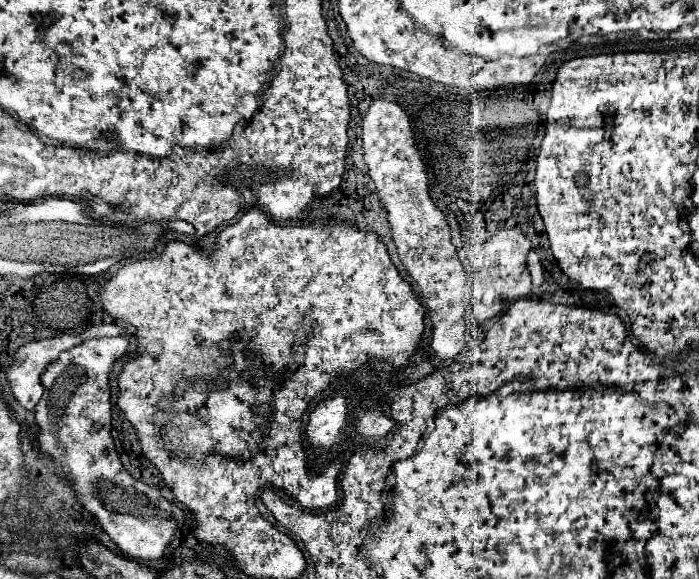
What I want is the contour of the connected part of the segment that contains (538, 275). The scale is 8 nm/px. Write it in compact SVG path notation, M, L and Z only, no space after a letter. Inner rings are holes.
M534 251L528 253L528 271L532 275L532 283L542 285L542 263L540 263L540 257Z

